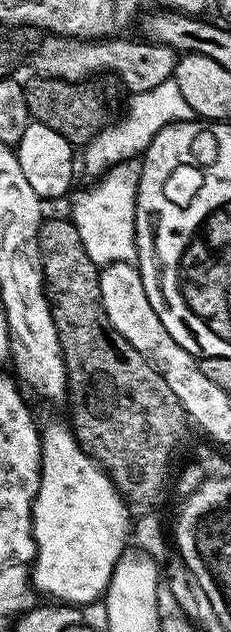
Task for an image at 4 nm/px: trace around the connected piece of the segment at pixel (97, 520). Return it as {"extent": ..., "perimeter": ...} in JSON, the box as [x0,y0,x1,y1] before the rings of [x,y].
{"extent":[30,423,130,605],"perimeter":[[[52,423],[42,431],[40,448],[40,484],[32,506],[32,536],[36,542],[36,558],[30,567],[30,583],[52,601],[85,605],[101,598],[108,589],[114,565],[130,539],[128,506],[116,491],[107,473],[77,441],[71,426]]]}

